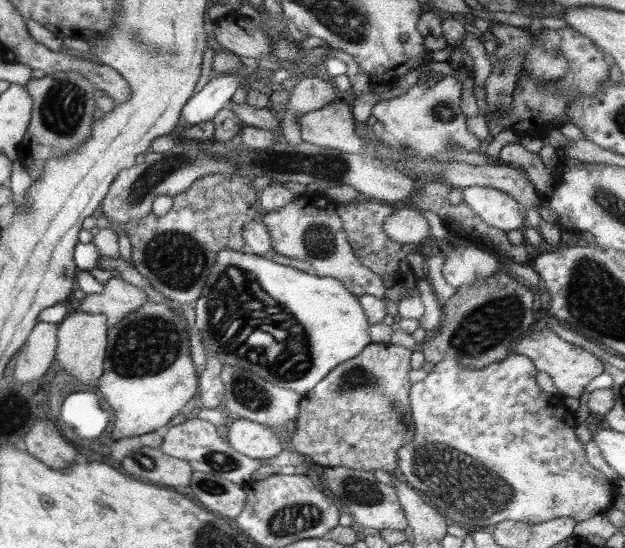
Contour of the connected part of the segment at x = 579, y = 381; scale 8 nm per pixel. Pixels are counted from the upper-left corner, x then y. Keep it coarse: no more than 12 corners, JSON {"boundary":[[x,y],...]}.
{"boundary":[[550,328],[518,340],[561,397],[580,398],[604,362]]}

